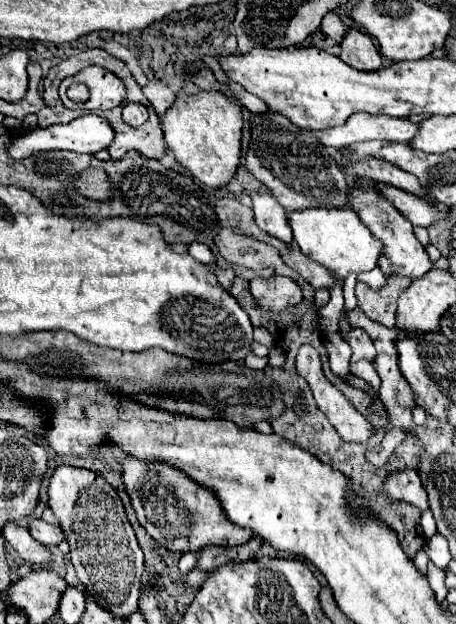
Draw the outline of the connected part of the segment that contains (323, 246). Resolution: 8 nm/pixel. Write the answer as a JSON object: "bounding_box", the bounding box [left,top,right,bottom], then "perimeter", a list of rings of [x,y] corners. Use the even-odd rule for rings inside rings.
{"bounding_box":[288,208,382,280],"perimeter":[[[304,208],[288,214],[294,240],[304,254],[324,264],[338,280],[344,280],[348,272],[368,272],[376,266],[382,250],[380,240],[372,238],[370,230],[362,226],[358,214],[350,208]]]}

